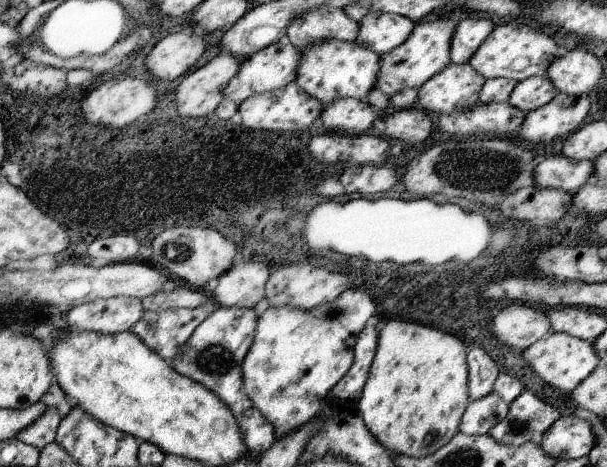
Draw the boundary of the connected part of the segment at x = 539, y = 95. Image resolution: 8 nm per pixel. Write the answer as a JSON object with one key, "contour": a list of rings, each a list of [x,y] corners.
{"contour":[[[531,76],[527,80],[521,80],[513,88],[509,96],[509,104],[513,108],[519,108],[523,114],[527,114],[545,106],[555,96],[557,96],[557,88],[547,76]]]}

